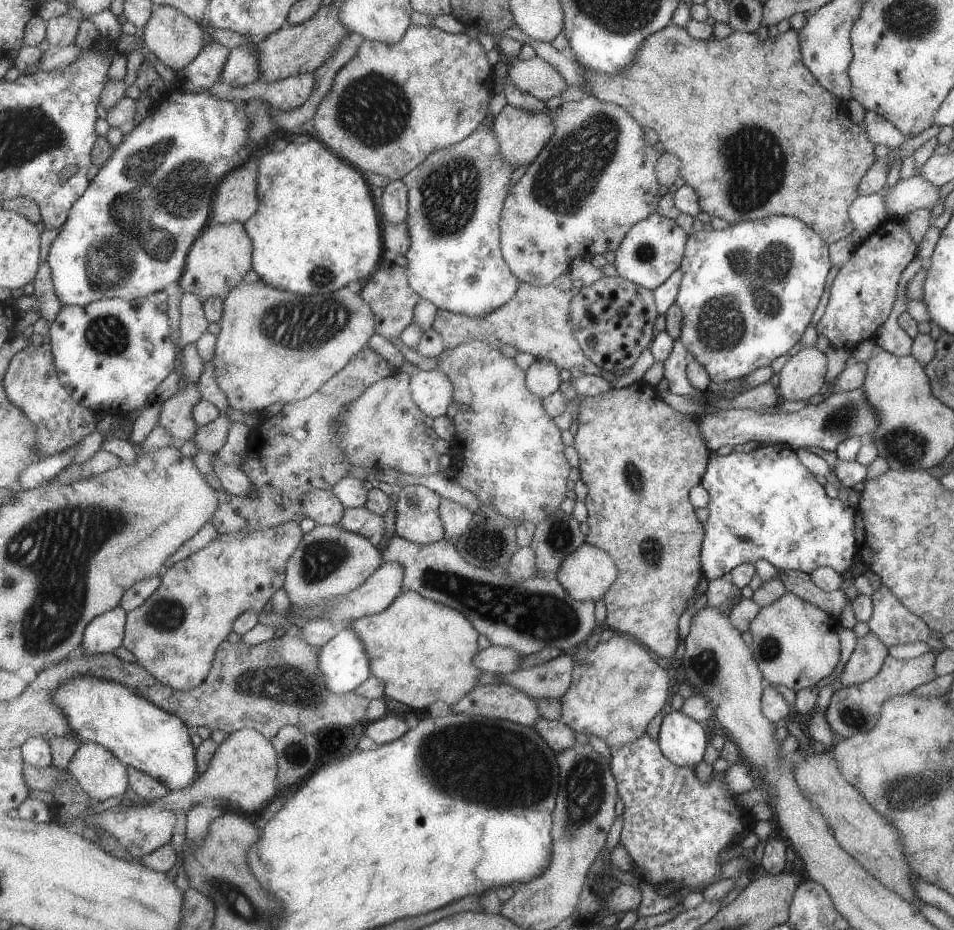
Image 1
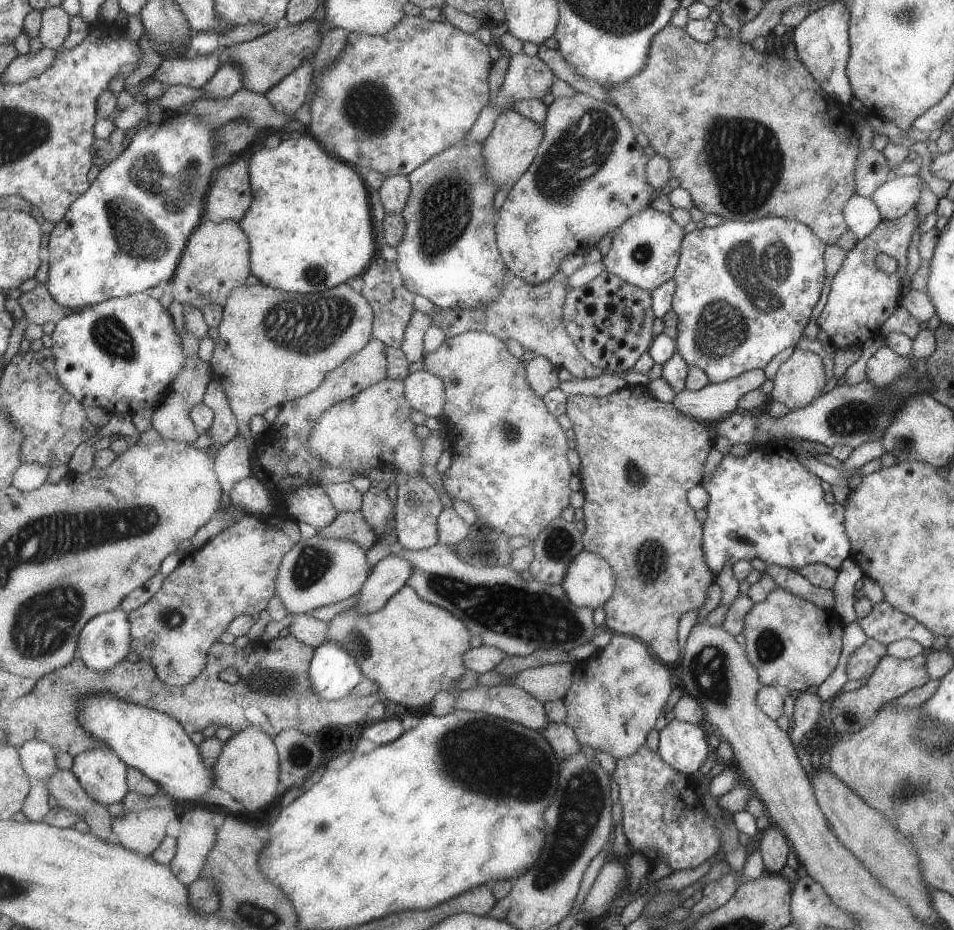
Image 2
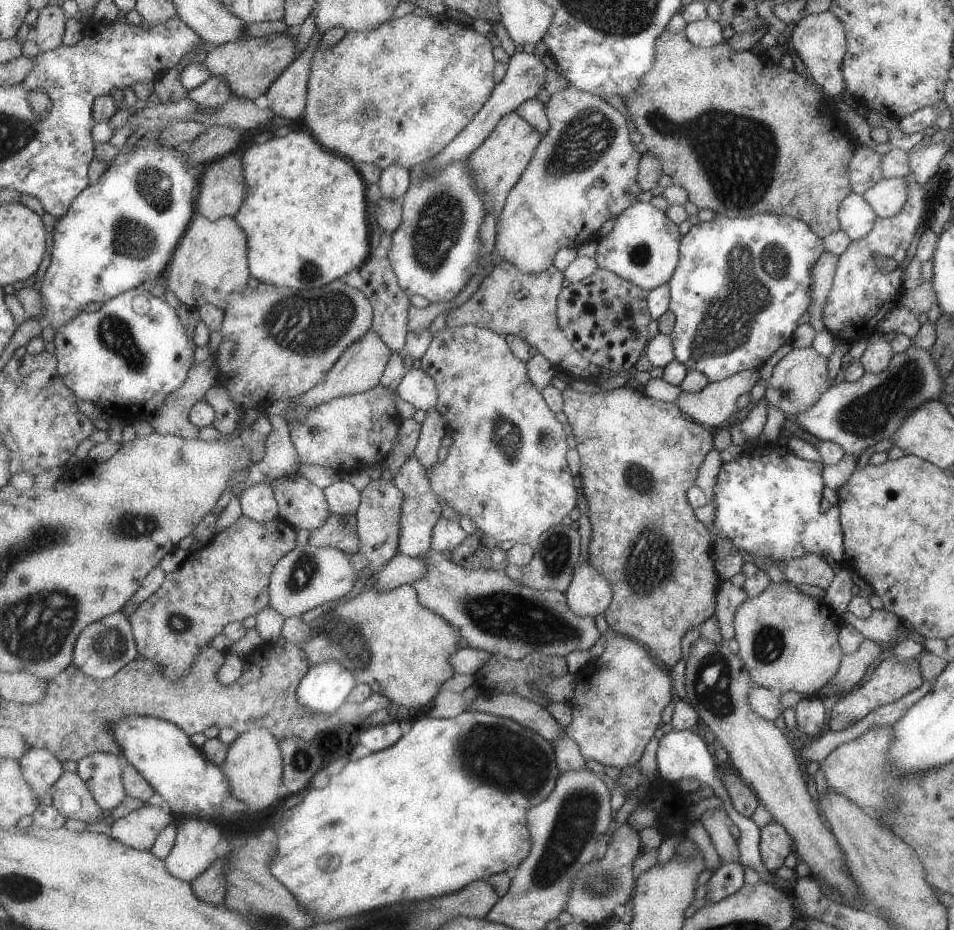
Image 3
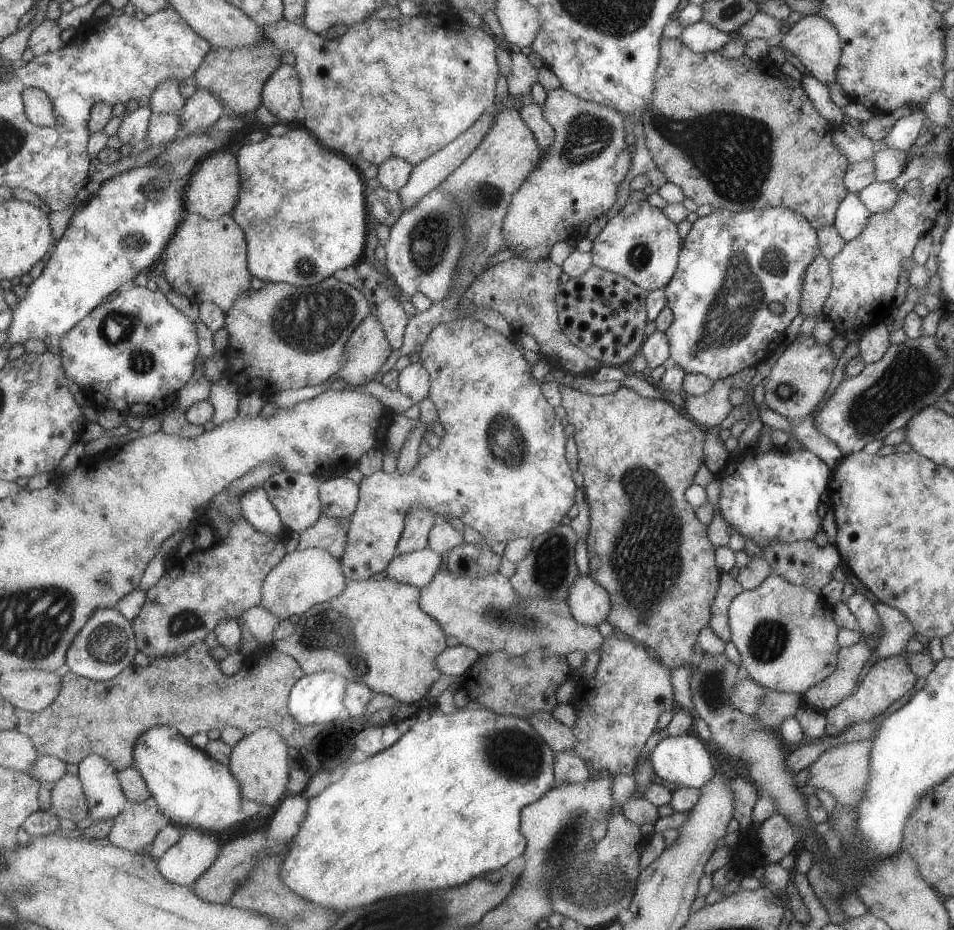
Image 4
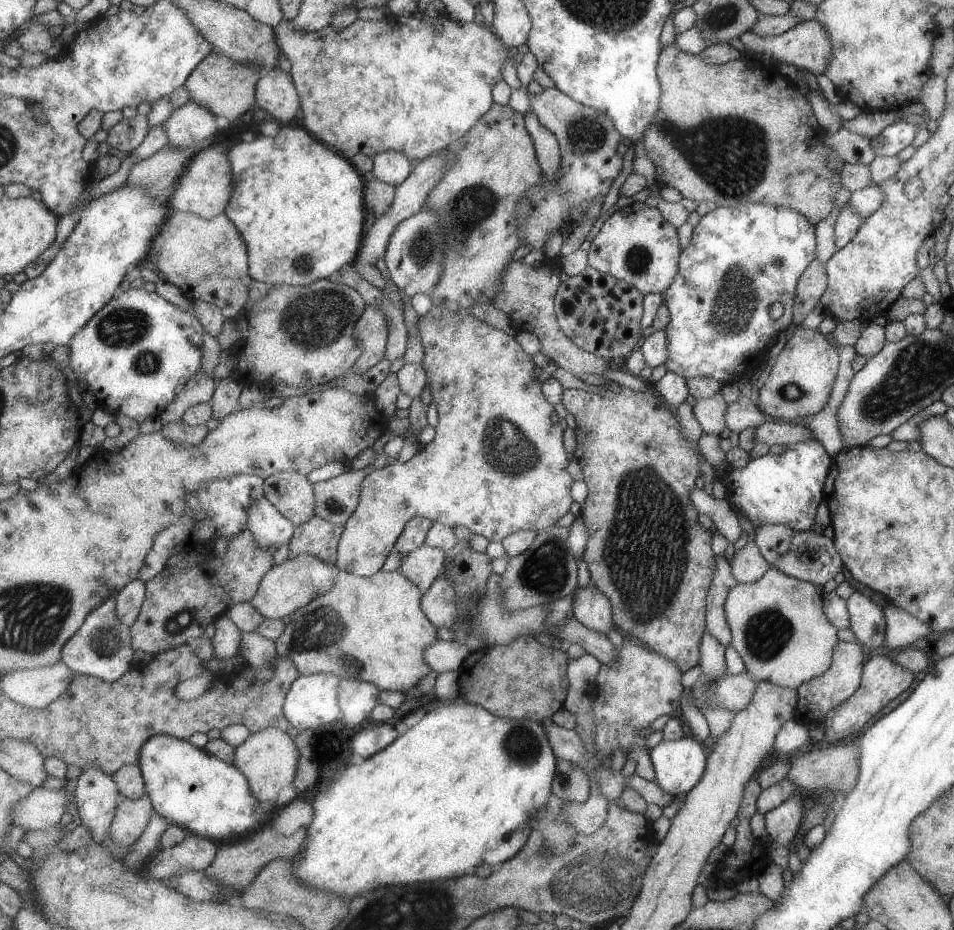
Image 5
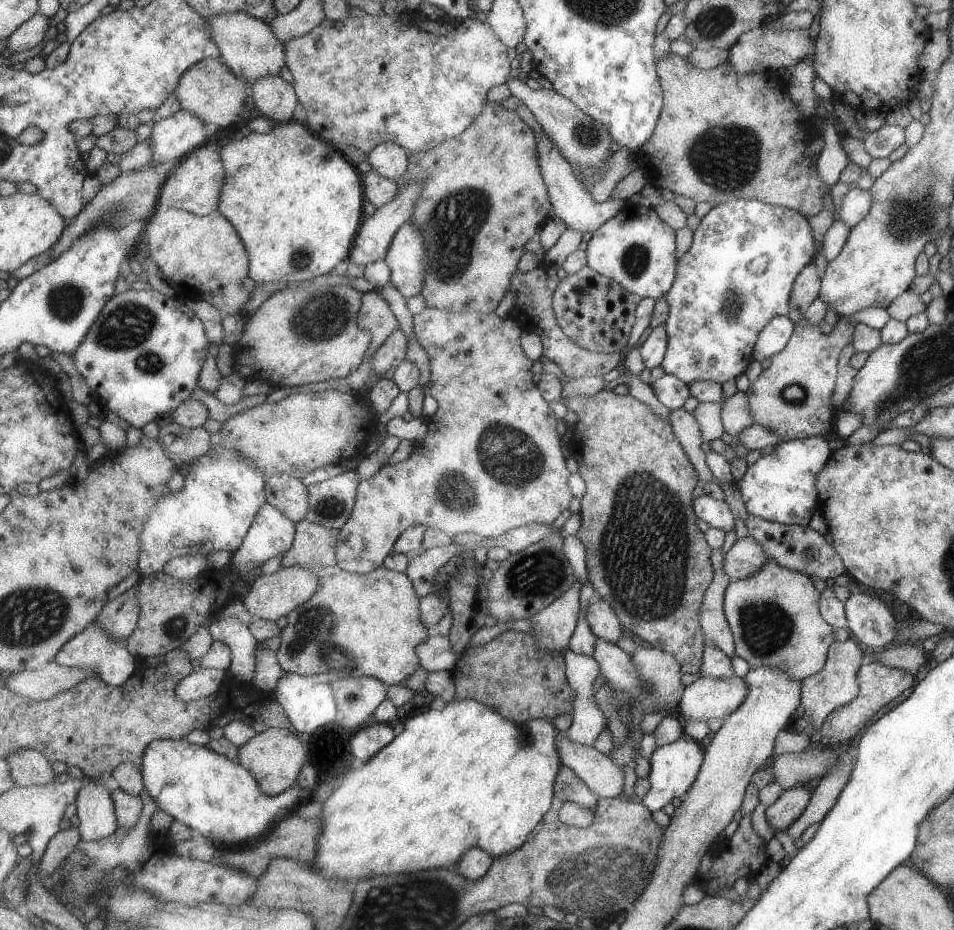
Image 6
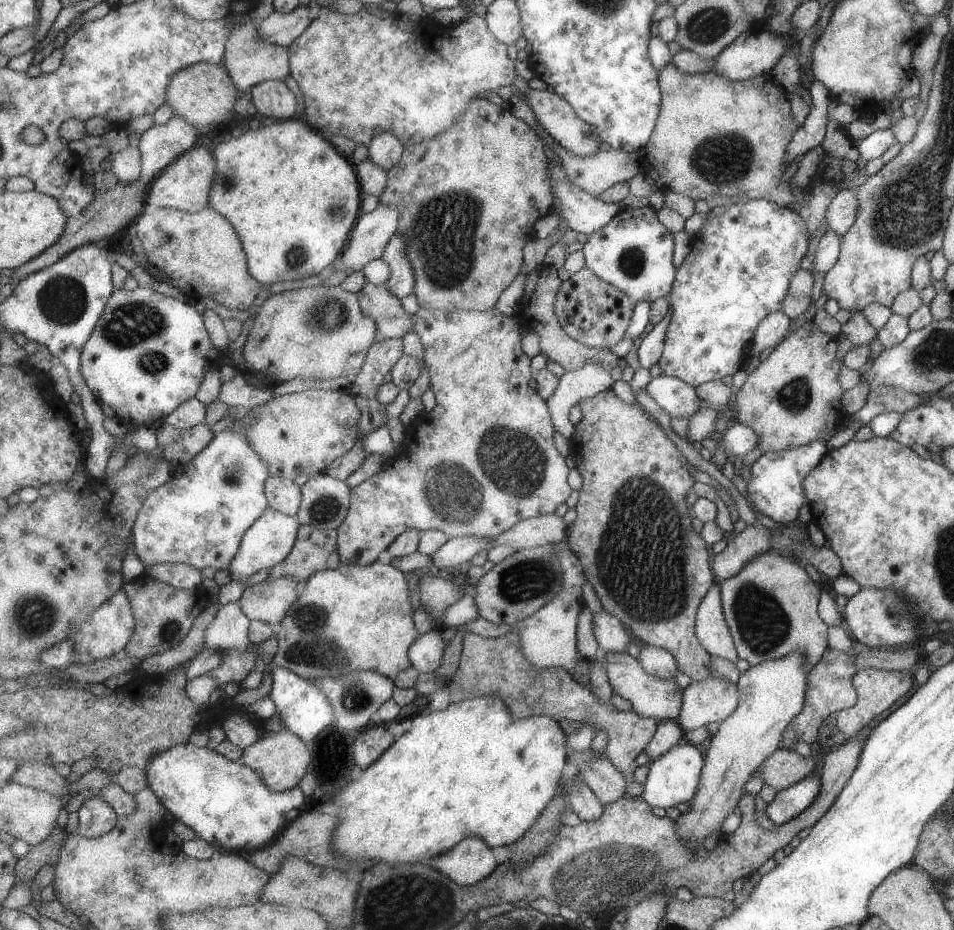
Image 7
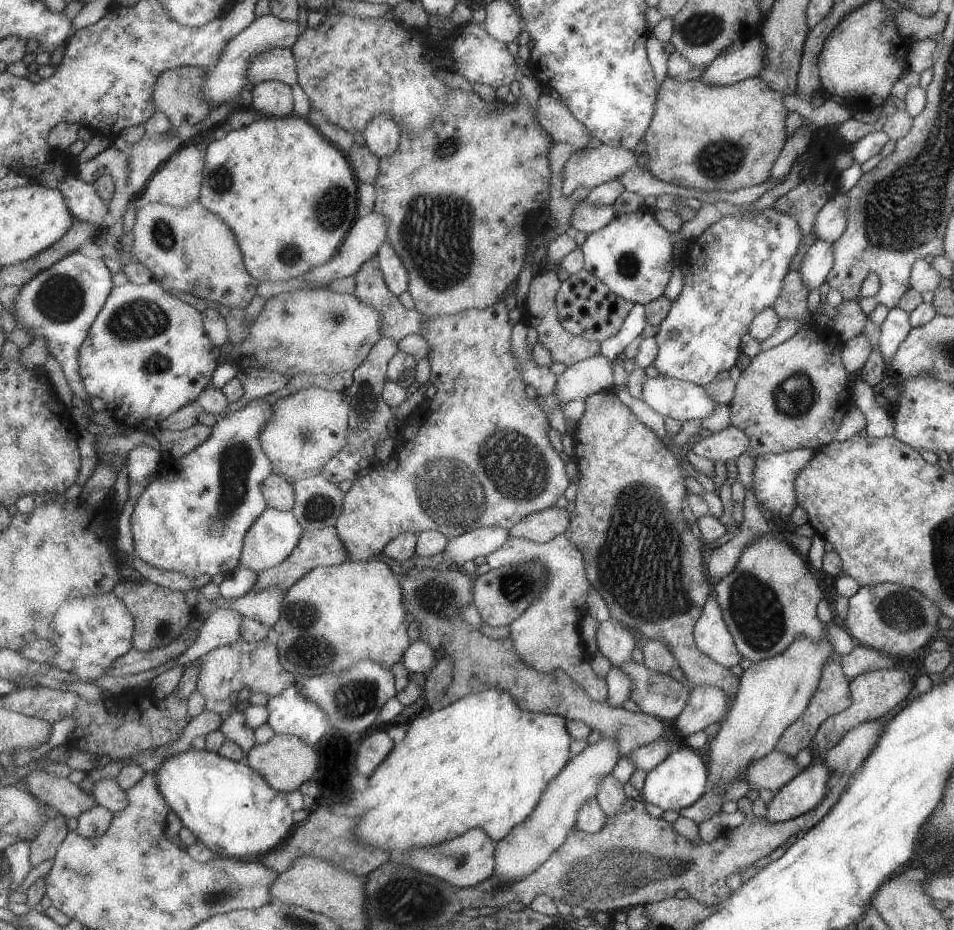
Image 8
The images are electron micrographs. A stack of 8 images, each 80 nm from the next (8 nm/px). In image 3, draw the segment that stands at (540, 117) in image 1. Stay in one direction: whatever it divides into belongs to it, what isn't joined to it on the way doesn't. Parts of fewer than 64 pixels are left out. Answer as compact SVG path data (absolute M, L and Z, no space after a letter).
M517 111L506 114L495 127L491 136L469 156L468 167L471 176L474 178L474 183L478 186L481 196L484 197L486 207L489 208L489 213L493 212L497 220L504 210L504 206L508 202L509 193L516 187L519 180L522 179L524 172L527 170L529 162L540 142L541 134L534 129Z

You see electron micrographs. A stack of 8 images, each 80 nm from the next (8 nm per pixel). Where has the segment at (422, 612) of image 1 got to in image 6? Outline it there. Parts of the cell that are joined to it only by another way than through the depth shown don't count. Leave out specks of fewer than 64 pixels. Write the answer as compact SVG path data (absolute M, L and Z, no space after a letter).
M379 567L376 571L370 572L367 575L335 569L332 572L324 573L323 578L319 578L319 586L320 590L311 597L311 600L298 606L287 616L287 624L282 629L281 643L275 652L282 670L285 670L287 673L309 676L319 673L329 673L339 679L344 679L345 677L375 677L382 680L389 687L391 685L403 685L407 683L410 677L413 676L413 673L417 672L417 669L422 666L420 656L416 651L417 647L431 636L433 632L422 619L420 611L421 598L409 576L404 572L395 572L387 570L387 568L384 567Z

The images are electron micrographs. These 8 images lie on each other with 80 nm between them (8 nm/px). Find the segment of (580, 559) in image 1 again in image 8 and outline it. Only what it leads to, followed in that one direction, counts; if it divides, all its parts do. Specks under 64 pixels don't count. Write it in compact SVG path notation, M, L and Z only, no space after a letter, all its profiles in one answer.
M613 619L598 623L596 628L598 651L611 665L620 665L631 659L631 651L638 646L639 638L628 628Z

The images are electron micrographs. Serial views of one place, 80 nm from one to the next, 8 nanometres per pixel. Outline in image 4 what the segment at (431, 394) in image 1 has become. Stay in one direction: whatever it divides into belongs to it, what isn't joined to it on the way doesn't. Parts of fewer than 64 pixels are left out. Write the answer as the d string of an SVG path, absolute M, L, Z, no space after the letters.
M421 362L413 363L400 372L400 387L398 390L417 405L427 397L430 398L431 385L431 375Z

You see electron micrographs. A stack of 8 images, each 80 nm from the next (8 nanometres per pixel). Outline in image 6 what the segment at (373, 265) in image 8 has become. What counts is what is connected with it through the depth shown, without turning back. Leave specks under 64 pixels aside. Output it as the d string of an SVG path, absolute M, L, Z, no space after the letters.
M376 291L364 293L364 303L358 321L363 330L372 333L367 359L375 355L393 332L399 329L399 320L393 314L389 302L381 298L381 294L377 294Z

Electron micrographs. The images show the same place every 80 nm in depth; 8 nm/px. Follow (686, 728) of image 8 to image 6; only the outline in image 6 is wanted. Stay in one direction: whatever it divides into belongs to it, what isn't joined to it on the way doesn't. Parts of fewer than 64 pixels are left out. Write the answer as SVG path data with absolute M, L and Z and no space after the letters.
M699 677L684 686L679 702L679 713L685 720L706 721L710 718L724 719L745 698L746 684L743 677Z

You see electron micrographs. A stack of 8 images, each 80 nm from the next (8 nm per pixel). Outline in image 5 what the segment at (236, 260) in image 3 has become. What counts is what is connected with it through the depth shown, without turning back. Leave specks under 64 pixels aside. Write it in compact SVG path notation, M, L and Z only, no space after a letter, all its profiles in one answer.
M172 210L152 244L152 252L165 279L179 286L191 300L216 304L227 319L235 320L249 302L254 278L250 275L248 244L226 213L206 219L195 213Z

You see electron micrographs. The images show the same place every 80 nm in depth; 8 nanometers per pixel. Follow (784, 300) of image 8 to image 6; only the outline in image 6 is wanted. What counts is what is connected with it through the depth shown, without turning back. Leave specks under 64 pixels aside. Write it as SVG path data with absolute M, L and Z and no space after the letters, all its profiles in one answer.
M813 262L799 272L799 276L792 284L792 296L789 298L789 312L786 317L793 325L803 318L809 304L818 297L820 278L818 268Z

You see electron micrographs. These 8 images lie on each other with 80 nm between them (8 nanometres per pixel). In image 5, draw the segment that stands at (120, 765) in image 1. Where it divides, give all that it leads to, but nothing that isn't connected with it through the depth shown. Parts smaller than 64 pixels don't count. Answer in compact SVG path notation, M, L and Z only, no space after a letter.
M93 763L81 769L77 779L76 798L82 824L93 831L92 842L106 842L117 809L125 800L117 781L99 763Z

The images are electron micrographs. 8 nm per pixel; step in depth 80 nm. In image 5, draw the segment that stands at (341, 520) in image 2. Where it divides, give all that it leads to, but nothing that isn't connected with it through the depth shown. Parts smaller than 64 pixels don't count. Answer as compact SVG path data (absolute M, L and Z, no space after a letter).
M315 515L309 522L296 527L290 543L289 556L311 553L325 562L333 563L338 559L338 544L346 525L338 525Z

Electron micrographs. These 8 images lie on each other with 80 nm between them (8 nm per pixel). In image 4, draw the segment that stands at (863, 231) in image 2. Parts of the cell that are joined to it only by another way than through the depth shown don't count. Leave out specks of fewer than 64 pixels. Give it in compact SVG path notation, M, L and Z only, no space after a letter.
M855 193L844 196L843 202L836 208L835 220L832 224L835 230L847 242L861 234L871 216L868 208Z

